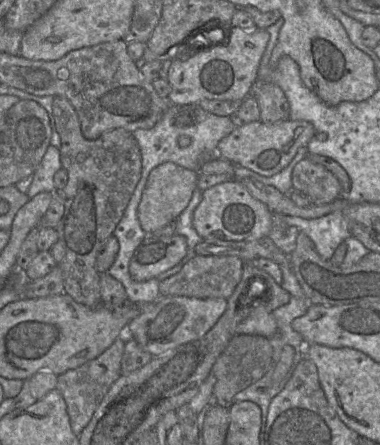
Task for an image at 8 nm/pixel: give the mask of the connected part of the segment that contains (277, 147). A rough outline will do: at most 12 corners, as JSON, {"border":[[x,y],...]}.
{"border":[[308,121],[236,126],[217,155],[263,176],[314,137]]}

